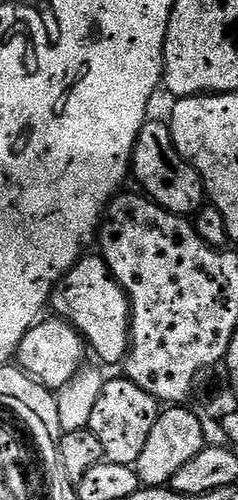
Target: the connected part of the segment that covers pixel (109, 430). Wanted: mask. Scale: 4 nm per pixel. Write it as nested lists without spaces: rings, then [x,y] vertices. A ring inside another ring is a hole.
[[[118,375],[115,381],[110,379],[105,382],[102,394],[92,410],[88,428],[104,446],[105,460],[137,466],[140,454],[148,444],[148,435],[152,427],[156,427],[159,412],[160,402],[155,397],[148,395],[148,391],[140,391],[140,387],[127,381],[125,376]]]

